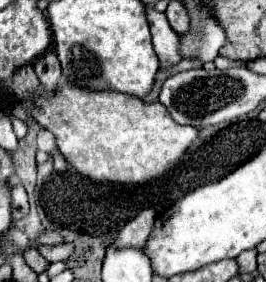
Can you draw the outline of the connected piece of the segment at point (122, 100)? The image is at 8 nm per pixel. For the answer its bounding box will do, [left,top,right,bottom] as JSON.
[32,84,200,186]

